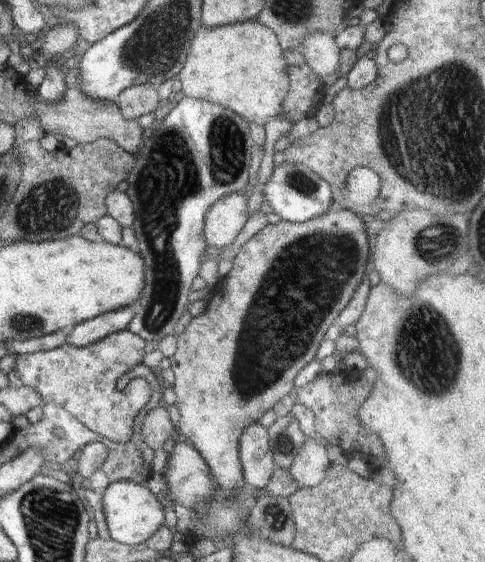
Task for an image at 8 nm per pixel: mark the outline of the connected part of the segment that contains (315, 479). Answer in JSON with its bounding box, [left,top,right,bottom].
[290,436,331,487]

